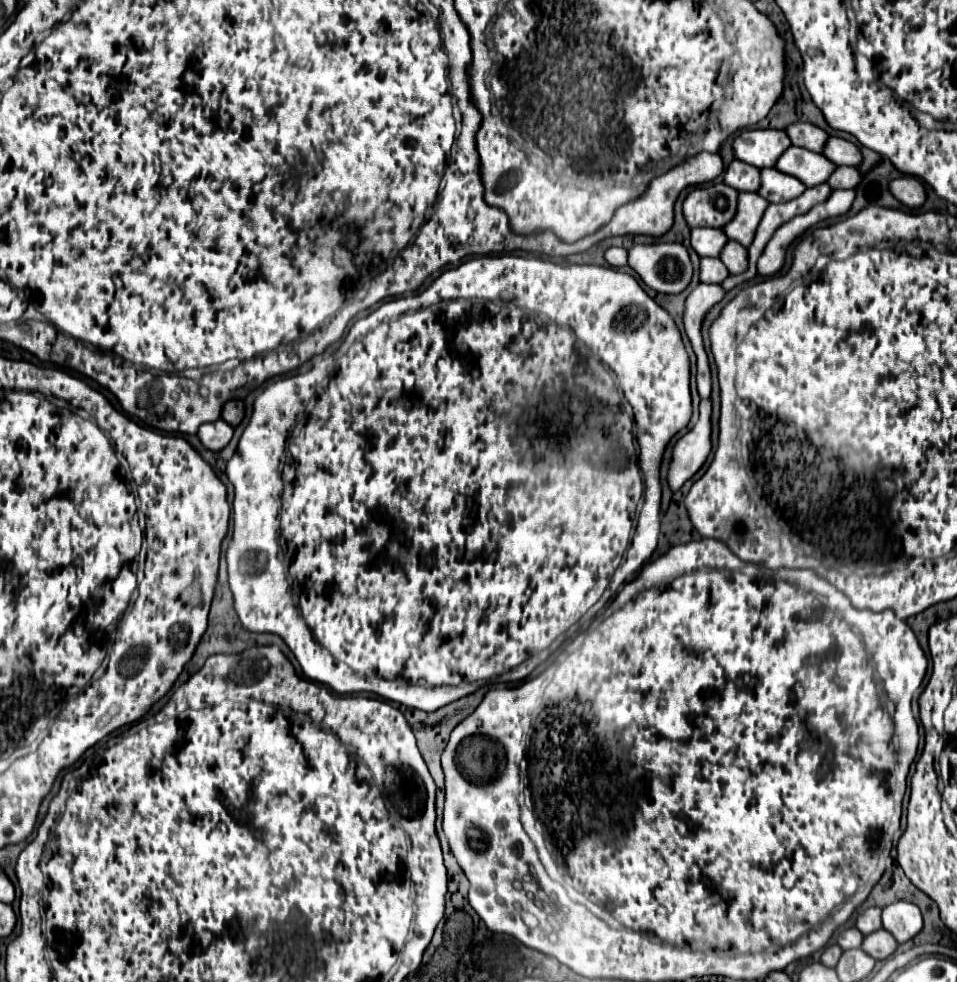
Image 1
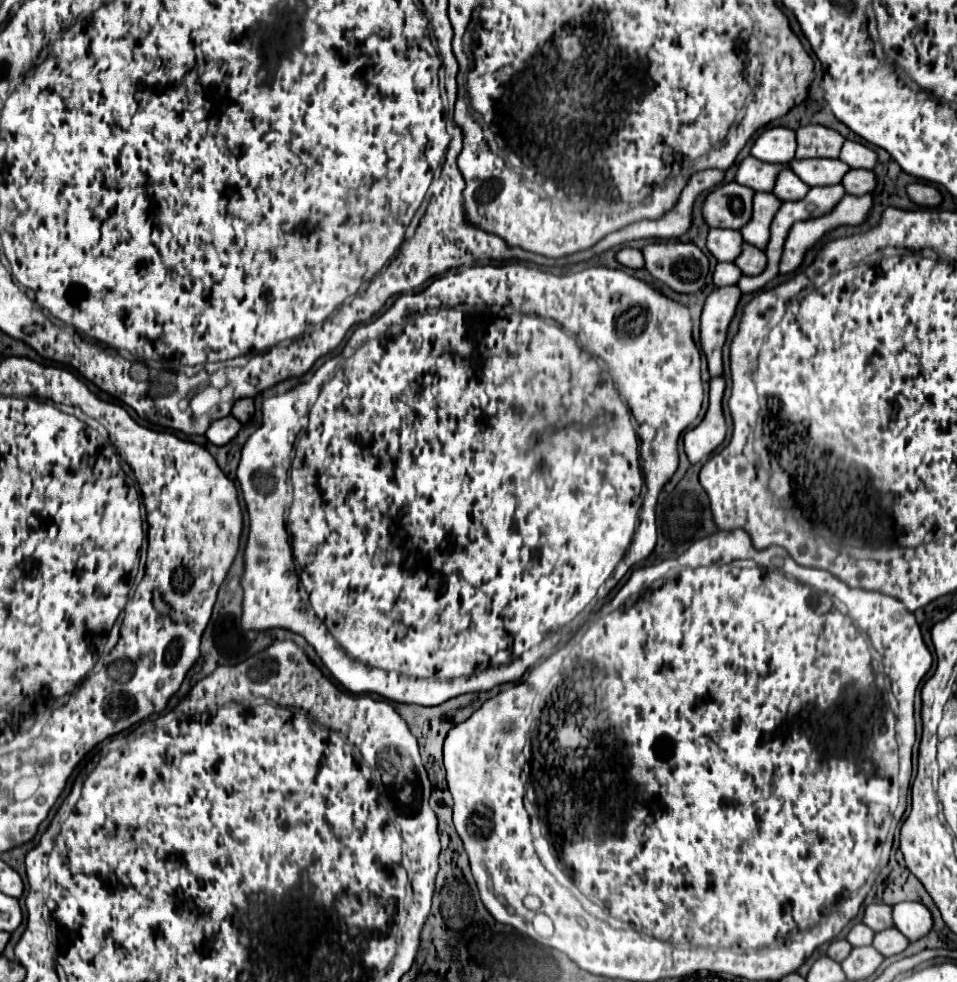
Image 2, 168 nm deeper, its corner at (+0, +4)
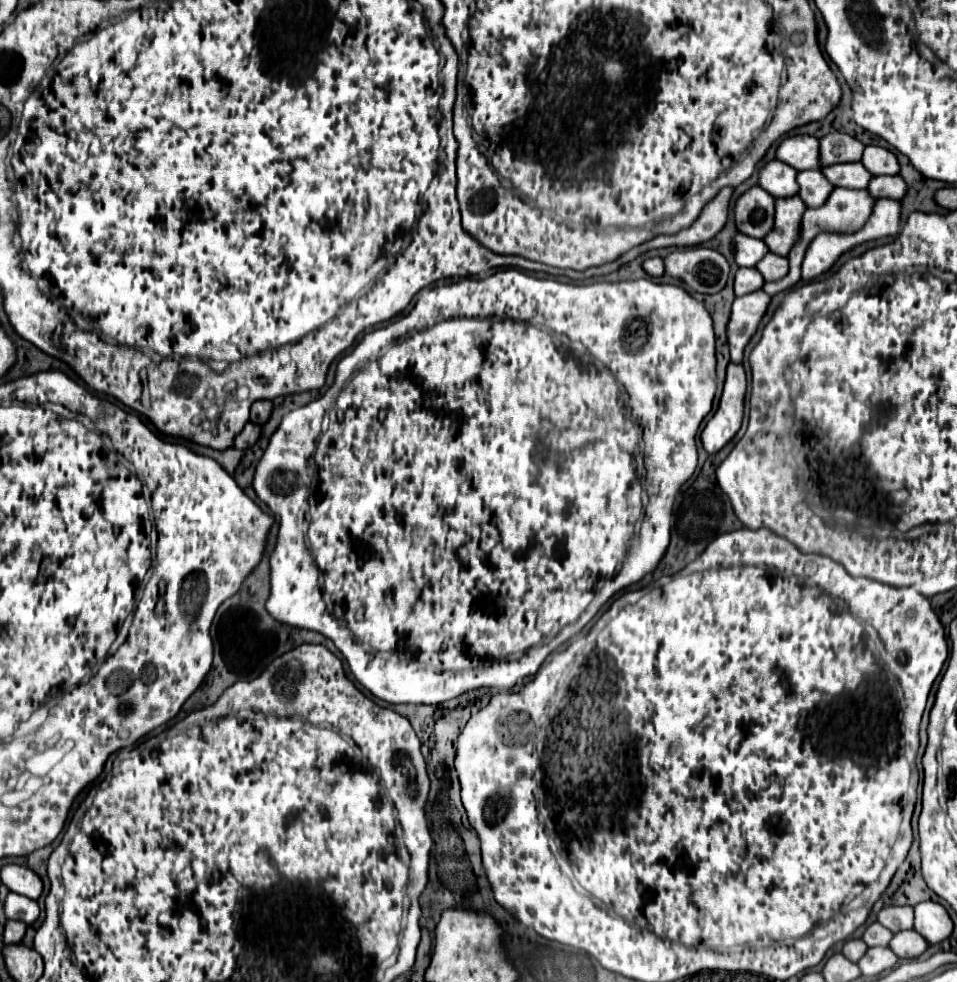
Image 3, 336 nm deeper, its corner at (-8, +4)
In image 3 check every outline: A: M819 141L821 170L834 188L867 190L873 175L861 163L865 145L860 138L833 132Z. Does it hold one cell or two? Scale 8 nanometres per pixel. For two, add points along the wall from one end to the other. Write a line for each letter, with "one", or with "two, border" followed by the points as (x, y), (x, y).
A: two, border (860, 162), (849, 161), (829, 164), (823, 167)

